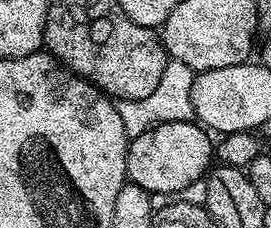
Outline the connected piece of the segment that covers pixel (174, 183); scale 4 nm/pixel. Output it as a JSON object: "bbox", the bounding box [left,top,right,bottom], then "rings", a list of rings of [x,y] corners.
{"bbox":[126,121,216,195],"rings":[[[181,121],[180,123],[164,123],[163,125],[157,125],[156,127],[152,127],[148,131],[144,131],[144,135],[140,135],[139,137],[133,138],[126,146],[126,176],[128,178],[129,184],[139,185],[140,187],[144,187],[147,191],[150,192],[151,195],[159,195],[158,193],[174,193],[170,195],[182,195],[186,188],[189,185],[194,185],[203,180],[205,178],[208,170],[211,168],[212,162],[216,157],[216,145],[212,140],[210,142],[211,134],[207,132],[205,128],[201,124],[195,123],[194,121]]]}

